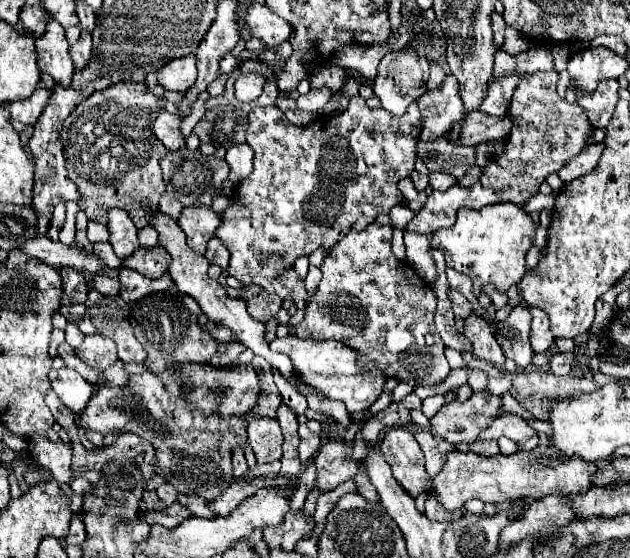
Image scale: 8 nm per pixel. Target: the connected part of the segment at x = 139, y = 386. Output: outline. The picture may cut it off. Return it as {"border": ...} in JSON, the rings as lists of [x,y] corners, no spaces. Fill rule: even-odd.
{"border":[[[181,363],[181,371],[169,369],[169,373],[139,373],[129,375],[127,385],[121,387],[101,387],[91,401],[87,403],[87,409],[81,413],[81,425],[85,429],[97,431],[101,435],[109,433],[135,433],[141,439],[149,441],[155,449],[155,475],[163,477],[167,483],[171,483],[179,493],[185,495],[197,495],[205,501],[213,501],[231,485],[233,477],[233,465],[231,455],[233,449],[243,447],[247,443],[247,413],[257,405],[257,399],[261,395],[261,385],[255,369],[251,365],[239,365],[229,369],[215,369],[213,365],[195,365],[195,363]],[[183,379],[191,385],[191,393],[183,399],[181,387]]]}

